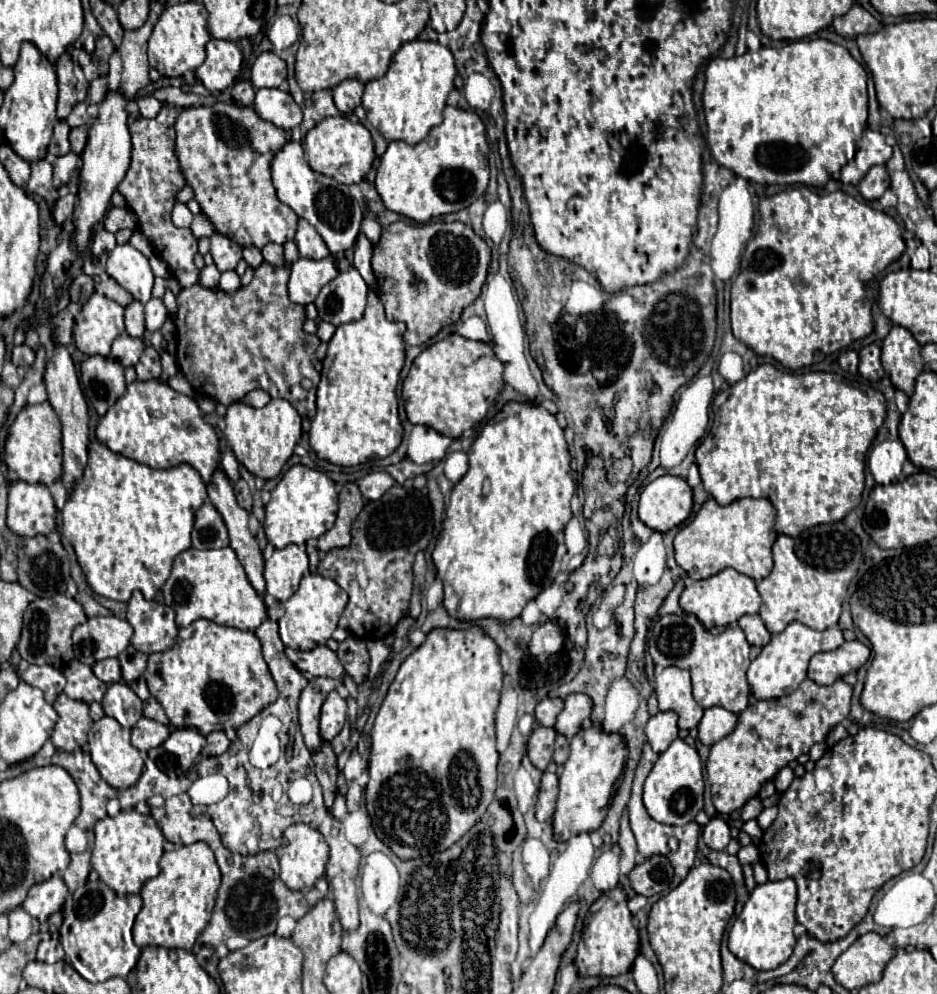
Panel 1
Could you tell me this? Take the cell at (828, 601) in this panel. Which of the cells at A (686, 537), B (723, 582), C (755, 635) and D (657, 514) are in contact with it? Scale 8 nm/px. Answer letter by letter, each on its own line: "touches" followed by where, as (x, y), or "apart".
A: touches (772, 559)
B: touches (760, 597)
C: touches (764, 624)
D: apart

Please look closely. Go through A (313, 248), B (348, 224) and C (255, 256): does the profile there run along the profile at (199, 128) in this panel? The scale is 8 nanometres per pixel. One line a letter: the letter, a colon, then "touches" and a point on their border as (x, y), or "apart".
A: touches (296, 229)
B: touches (274, 186)
C: touches (252, 245)

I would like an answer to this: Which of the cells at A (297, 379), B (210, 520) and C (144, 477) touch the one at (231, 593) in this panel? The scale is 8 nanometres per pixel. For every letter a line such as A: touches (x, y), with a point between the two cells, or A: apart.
A: apart
B: touches (209, 549)
C: touches (171, 566)

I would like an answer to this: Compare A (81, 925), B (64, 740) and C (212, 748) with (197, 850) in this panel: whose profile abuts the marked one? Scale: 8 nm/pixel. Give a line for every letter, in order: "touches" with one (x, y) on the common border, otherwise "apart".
A: touches (134, 922)
B: apart
C: apart

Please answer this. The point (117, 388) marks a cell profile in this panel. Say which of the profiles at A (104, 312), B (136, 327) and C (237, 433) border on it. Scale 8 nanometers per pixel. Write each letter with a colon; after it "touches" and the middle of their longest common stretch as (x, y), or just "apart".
A: touches (97, 355)
B: apart
C: apart

